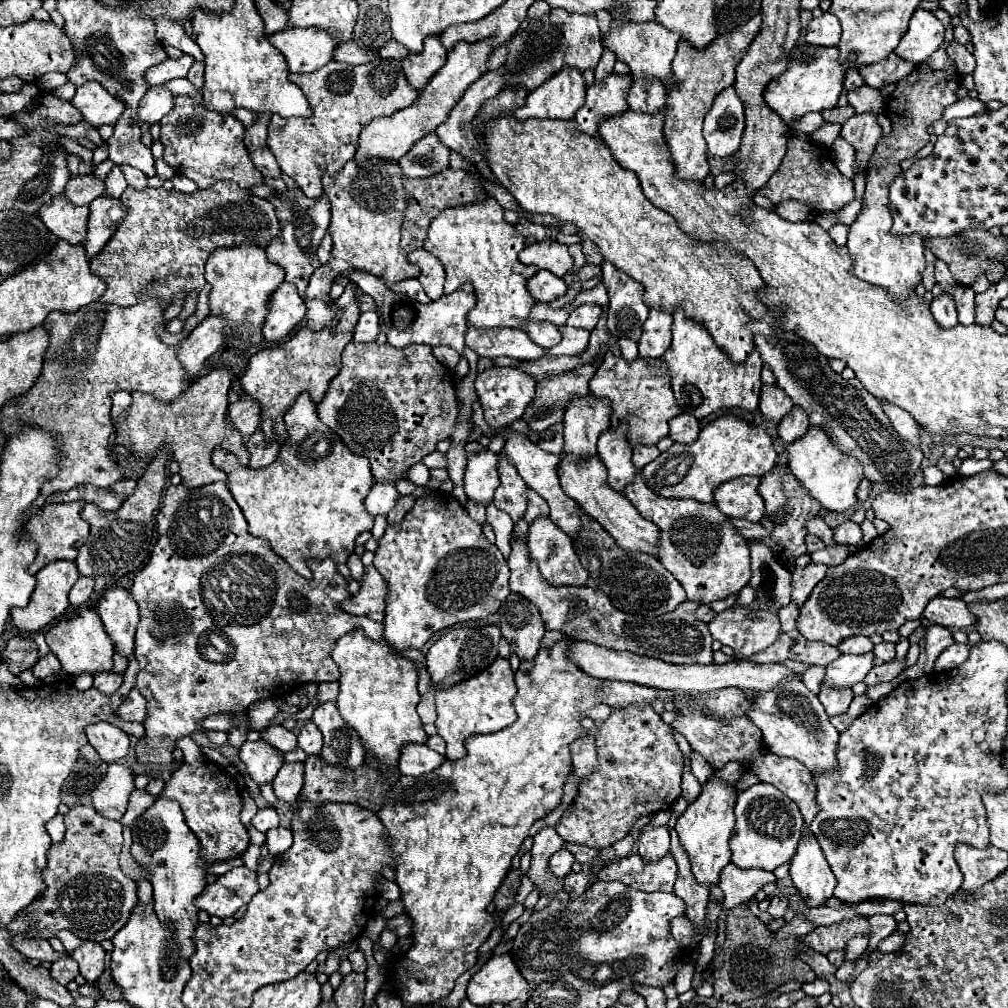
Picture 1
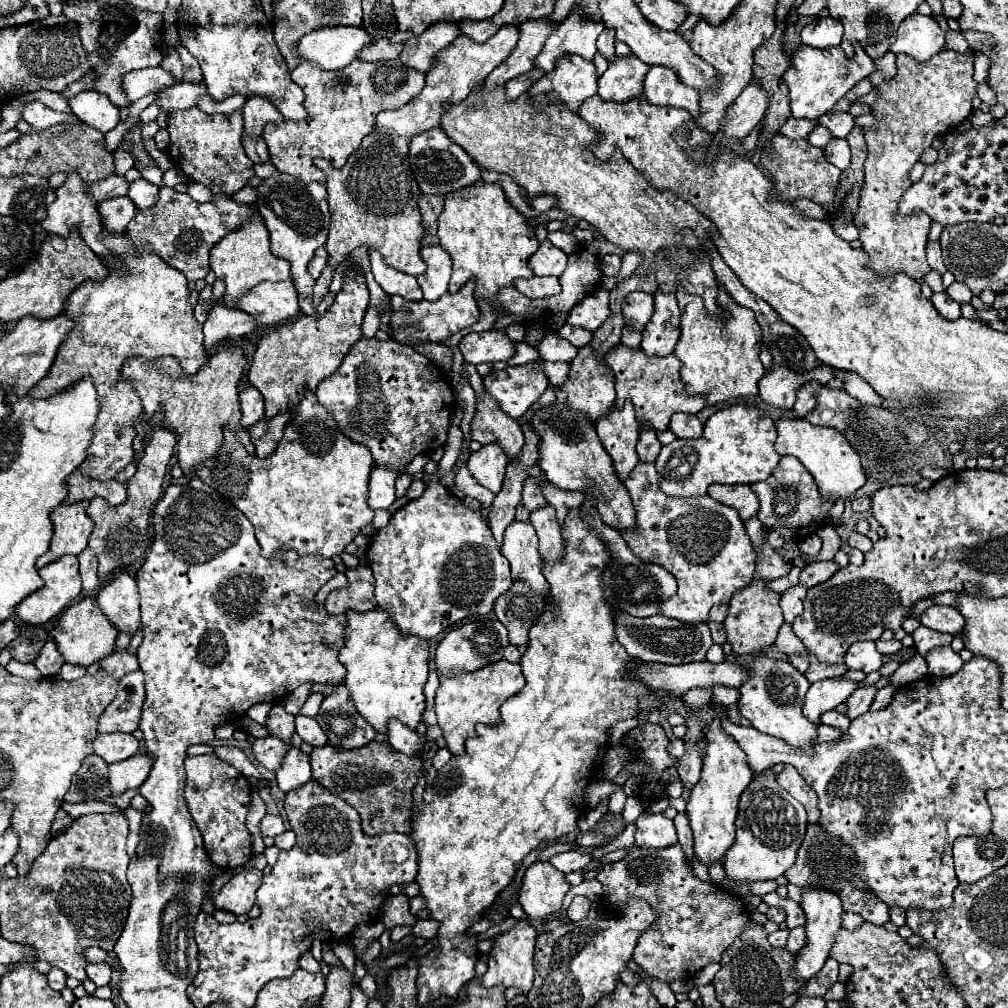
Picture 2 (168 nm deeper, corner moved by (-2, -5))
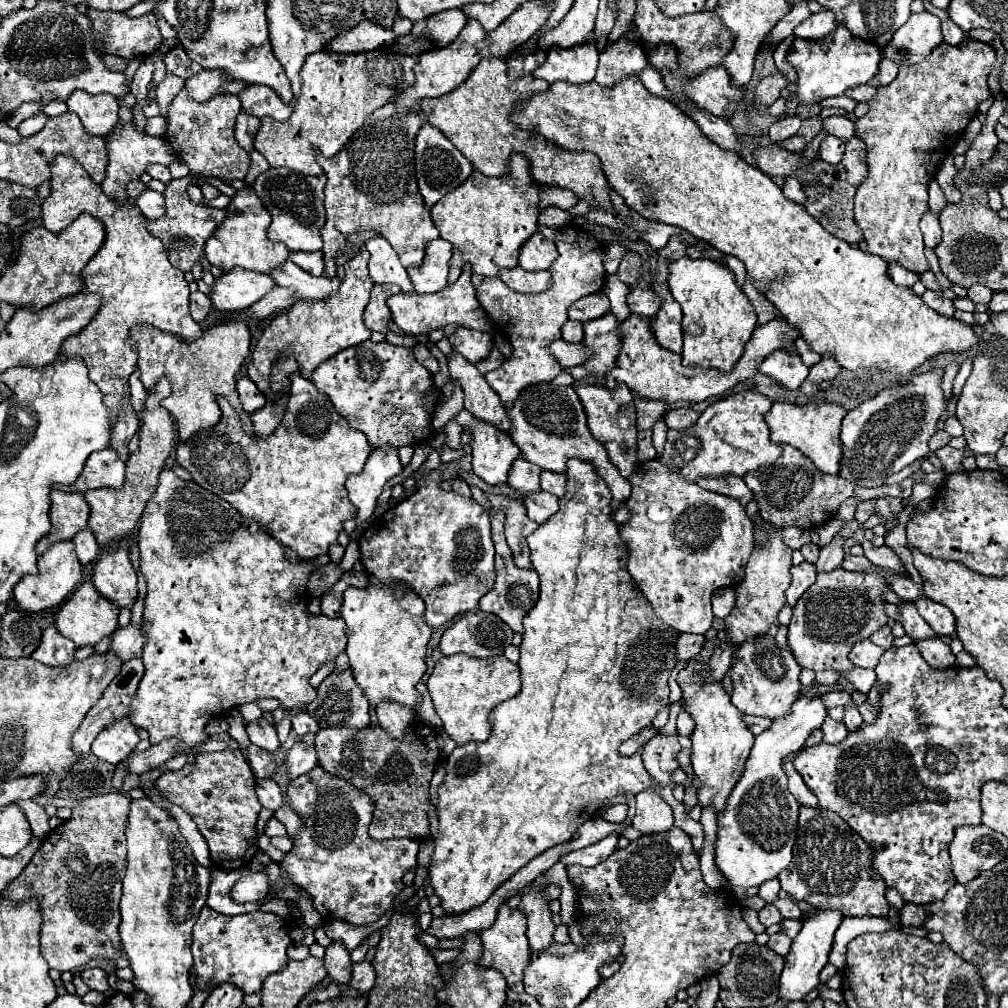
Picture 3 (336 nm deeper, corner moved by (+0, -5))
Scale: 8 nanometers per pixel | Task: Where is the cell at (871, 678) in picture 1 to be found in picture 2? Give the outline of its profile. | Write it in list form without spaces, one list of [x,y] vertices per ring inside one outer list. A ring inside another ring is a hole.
[[[870,685],[870,687],[858,687],[858,689],[850,695],[850,699],[848,699],[848,703],[846,703],[846,707],[848,707],[846,717],[848,717],[848,719],[856,719],[856,717],[864,715],[864,713],[870,709],[876,691],[878,691],[878,689],[876,689],[874,685]]]

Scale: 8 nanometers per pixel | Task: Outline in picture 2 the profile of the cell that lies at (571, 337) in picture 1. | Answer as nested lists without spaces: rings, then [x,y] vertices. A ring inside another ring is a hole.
[[[564,325],[564,327],[560,327],[558,329],[558,335],[562,337],[562,339],[566,339],[566,341],[570,341],[574,347],[584,347],[584,345],[588,345],[590,341],[592,341],[592,333],[590,331],[586,331],[586,329],[582,329],[582,327],[574,327],[574,325]]]

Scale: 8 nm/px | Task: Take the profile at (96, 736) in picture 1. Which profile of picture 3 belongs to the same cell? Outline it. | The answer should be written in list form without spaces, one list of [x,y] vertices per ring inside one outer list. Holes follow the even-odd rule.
[[[122,719],[94,739],[92,753],[102,761],[118,765],[136,749],[138,743],[140,737],[136,733],[136,727],[128,719]]]

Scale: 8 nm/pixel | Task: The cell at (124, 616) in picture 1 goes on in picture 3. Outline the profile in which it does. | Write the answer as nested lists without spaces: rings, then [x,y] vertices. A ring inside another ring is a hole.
[[[126,549],[104,551],[94,565],[92,583],[96,591],[118,609],[132,609],[138,597],[136,571]]]

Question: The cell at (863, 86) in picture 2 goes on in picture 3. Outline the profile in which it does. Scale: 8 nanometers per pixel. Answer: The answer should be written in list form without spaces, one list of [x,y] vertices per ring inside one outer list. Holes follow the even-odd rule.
[[[866,85],[866,87],[850,87],[850,91],[844,93],[846,97],[854,99],[854,101],[870,101],[876,95],[876,87]]]

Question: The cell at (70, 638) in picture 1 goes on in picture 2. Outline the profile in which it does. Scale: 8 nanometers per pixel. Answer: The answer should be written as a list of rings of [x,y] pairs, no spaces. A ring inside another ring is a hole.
[[[84,597],[76,603],[72,603],[60,617],[58,625],[50,631],[52,639],[56,641],[60,653],[68,663],[74,665],[92,665],[94,661],[102,661],[104,655],[110,655],[114,651],[114,641],[118,635],[118,629],[106,619],[102,609],[92,597]]]

